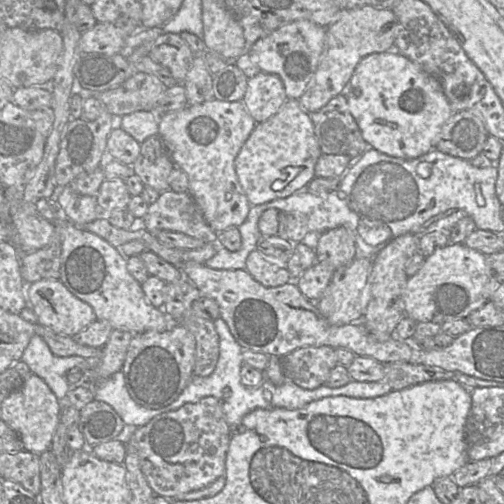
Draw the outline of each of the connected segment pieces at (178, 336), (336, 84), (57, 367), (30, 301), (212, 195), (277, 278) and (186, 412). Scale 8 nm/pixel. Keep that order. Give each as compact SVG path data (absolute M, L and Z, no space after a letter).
M172 324L162 332L134 334L121 369L131 398L138 405L149 409L160 409L171 404L194 376L195 353L195 338L181 325Z
M369 5L341 9L338 17L326 28L326 41L318 67L309 87L299 98L301 107L314 113L333 97L343 94L358 63L374 53L394 50L398 21L392 9L378 9Z
M34 335L20 361L26 363L33 374L44 380L57 399L62 402L66 401L70 390L66 378L68 371L78 367L86 373L91 368L91 362L96 360L87 360L81 356L56 356L41 336Z
M40 280L27 284L25 292L26 307L31 307L37 323L58 335L72 337L97 320L93 308L72 294L59 280Z
M215 98L201 104L188 105L179 111L161 114L159 117L158 135L166 145L175 166L187 174L188 192L200 208L207 224L215 233L230 227L238 228L248 216L251 204L238 180L234 162L255 126L256 122L242 101L227 102Z
M258 250L248 255L246 270L257 282L267 288L279 287L292 281L284 264L274 262Z
M207 396L197 403L187 403L154 417L134 431L131 441L137 450L141 470L155 495L175 500L177 496L205 488L225 475L231 433L220 401Z

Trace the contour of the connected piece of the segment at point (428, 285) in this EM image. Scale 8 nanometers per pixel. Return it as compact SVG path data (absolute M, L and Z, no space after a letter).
M449 243L426 257L421 269L408 277L403 294L405 316L416 322L434 322L439 325L448 321L465 319L473 311L481 308L497 288L496 274L489 267L486 256L464 244Z

